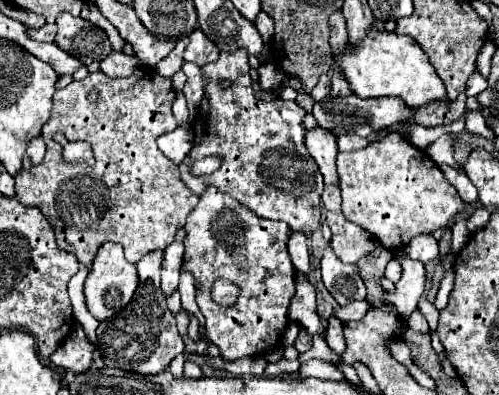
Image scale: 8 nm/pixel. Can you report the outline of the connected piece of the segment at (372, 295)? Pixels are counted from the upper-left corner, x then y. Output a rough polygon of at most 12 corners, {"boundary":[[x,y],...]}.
{"boundary":[[379,246],[357,262],[367,286],[371,306],[393,304],[381,300],[385,294],[381,280],[385,266],[393,260],[387,248]]}

